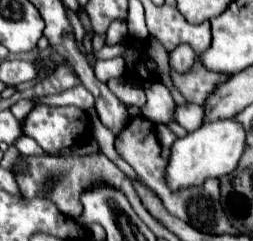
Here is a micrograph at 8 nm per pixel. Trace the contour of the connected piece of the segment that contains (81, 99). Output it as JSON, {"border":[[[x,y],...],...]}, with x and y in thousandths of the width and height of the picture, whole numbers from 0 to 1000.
{"border":[[[312,349],[237,390],[182,394],[154,407],[134,407],[134,419],[146,436],[289,436],[316,452],[332,452],[336,461],[372,444],[375,427],[368,394],[324,349]]]}

